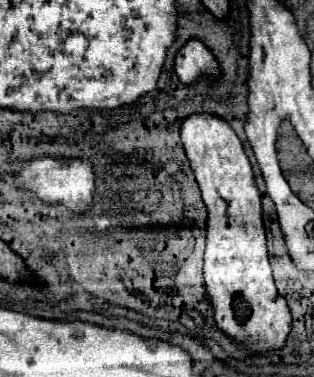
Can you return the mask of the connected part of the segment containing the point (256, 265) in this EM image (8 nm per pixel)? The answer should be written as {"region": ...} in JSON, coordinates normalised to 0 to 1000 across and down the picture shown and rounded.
{"region":[[[678,300],[589,310],[570,358],[659,549],[653,756],[659,793],[685,820],[691,867],[806,936],[889,926],[927,878],[927,836],[869,751],[831,576],[831,517],[774,379],[736,332]]]}

